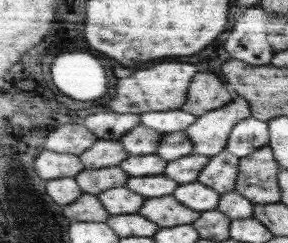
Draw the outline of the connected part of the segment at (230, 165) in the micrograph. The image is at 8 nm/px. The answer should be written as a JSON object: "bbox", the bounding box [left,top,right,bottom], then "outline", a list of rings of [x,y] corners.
{"bbox":[197,150,240,195],"outline":[[[224,150],[209,158],[197,181],[215,189],[221,195],[233,191],[238,175],[240,175],[240,159]]]}

